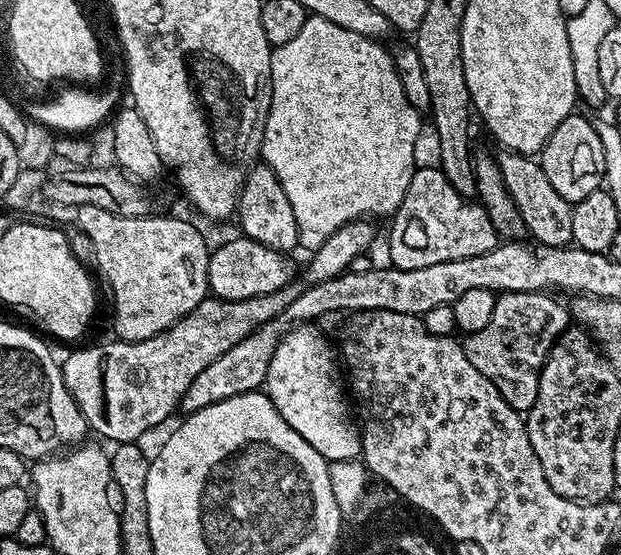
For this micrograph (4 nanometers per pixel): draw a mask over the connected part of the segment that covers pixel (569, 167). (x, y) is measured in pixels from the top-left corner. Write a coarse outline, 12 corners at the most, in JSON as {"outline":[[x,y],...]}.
{"outline":[[579,114],[553,129],[545,177],[572,205],[605,182],[605,149]]}

